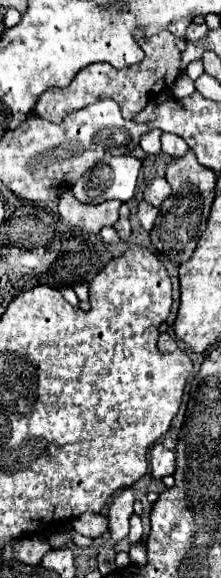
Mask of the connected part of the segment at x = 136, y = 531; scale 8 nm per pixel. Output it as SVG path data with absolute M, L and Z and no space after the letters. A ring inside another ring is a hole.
M137 514L131 516L131 530L129 530L129 542L131 544L139 544L141 542L141 536L143 536L143 526L141 526L141 518Z

